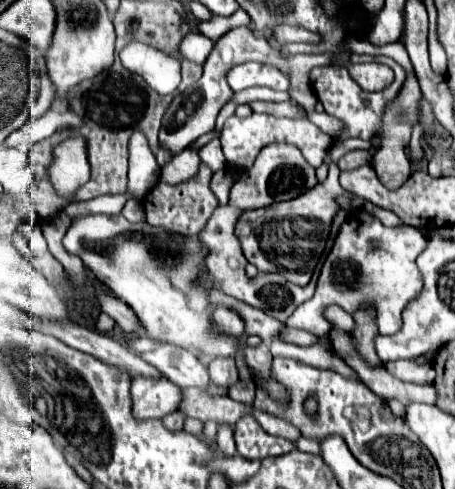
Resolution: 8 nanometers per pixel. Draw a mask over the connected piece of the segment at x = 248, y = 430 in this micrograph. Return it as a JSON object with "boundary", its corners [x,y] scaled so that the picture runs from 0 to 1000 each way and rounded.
{"boundary":[[[532,853],[514,869],[519,918],[541,939],[585,939],[615,930],[615,922],[580,922],[580,881],[554,853]]]}

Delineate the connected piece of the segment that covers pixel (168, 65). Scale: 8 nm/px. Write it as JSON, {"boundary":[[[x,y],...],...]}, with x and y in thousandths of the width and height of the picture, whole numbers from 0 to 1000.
{"boundary":[[[290,84],[264,104],[264,125],[268,133],[316,157],[316,166],[343,182],[352,194],[382,190],[396,174],[396,129],[391,121],[378,121],[360,112],[356,104],[321,92]]]}

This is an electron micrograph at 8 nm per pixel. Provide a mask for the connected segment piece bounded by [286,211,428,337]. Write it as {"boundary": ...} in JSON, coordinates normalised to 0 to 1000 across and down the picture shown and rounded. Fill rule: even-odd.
{"boundary":[[[800,431],[769,436],[765,452],[752,460],[725,521],[716,526],[703,554],[695,599],[681,616],[651,628],[651,636],[629,652],[633,669],[681,677],[695,689],[721,689],[734,673],[716,652],[716,632],[725,624],[752,628],[760,640],[791,636],[796,620],[818,628],[826,640],[826,665],[840,685],[866,685],[884,665],[884,636],[905,611],[927,595],[927,562],[914,546],[914,526],[936,509],[941,485],[910,464],[853,468],[831,448],[818,448]]]}

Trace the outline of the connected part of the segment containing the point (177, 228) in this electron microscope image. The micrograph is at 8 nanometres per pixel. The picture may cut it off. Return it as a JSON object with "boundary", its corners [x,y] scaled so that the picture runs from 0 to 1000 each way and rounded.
{"boundary":[[[444,337],[435,342],[435,354],[391,378],[369,378],[369,374],[347,374],[338,387],[334,387],[334,419],[369,419],[378,423],[378,472],[382,476],[404,476],[404,481],[435,481],[462,440],[470,436],[470,427],[479,423],[479,411],[470,403],[470,395],[457,387],[462,378],[462,366],[466,366],[466,350],[457,346],[457,337]]]}

